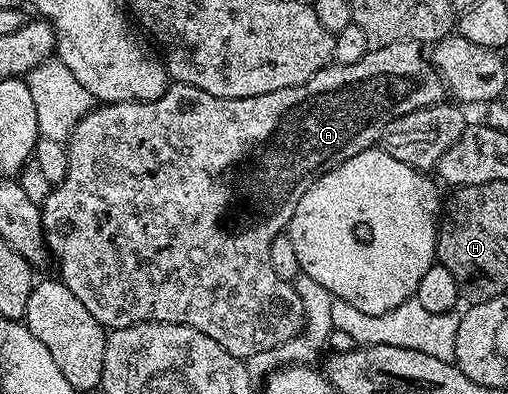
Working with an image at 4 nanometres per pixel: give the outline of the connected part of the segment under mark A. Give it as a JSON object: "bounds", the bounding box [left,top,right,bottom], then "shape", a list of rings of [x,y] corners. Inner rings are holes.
{"bounds":[40,41,442,359],"shape":[[[399,41],[398,43],[390,43],[381,49],[369,49],[365,57],[358,59],[358,63],[350,63],[349,65],[337,65],[333,63],[327,65],[322,71],[318,71],[310,79],[306,79],[304,85],[286,87],[282,91],[274,91],[266,95],[254,95],[253,97],[215,97],[214,95],[210,95],[210,91],[202,91],[193,85],[172,83],[169,84],[167,91],[165,91],[161,97],[153,101],[118,101],[115,103],[97,104],[72,129],[72,133],[66,142],[68,151],[66,175],[49,191],[48,197],[44,200],[40,211],[40,223],[44,226],[44,244],[48,246],[51,260],[53,262],[56,260],[56,265],[60,268],[60,273],[58,273],[59,280],[63,281],[66,287],[70,287],[70,291],[74,291],[74,295],[78,295],[78,299],[82,299],[82,307],[86,307],[86,311],[90,311],[90,315],[94,315],[94,319],[98,319],[98,323],[104,326],[105,330],[108,331],[121,329],[122,327],[130,327],[131,325],[138,324],[139,321],[161,321],[162,323],[185,325],[186,327],[194,327],[198,331],[202,331],[202,335],[210,335],[210,339],[214,339],[214,343],[218,343],[226,351],[230,351],[230,355],[241,359],[258,355],[258,351],[270,351],[274,347],[278,347],[282,343],[294,339],[304,329],[302,299],[296,294],[296,287],[293,282],[283,281],[281,277],[274,275],[274,267],[270,267],[270,243],[275,237],[281,236],[281,234],[287,230],[290,219],[294,215],[294,211],[298,207],[302,195],[311,185],[315,185],[316,180],[320,178],[323,173],[329,173],[331,169],[338,167],[346,159],[350,159],[362,151],[373,148],[373,146],[379,142],[381,131],[383,131],[395,117],[401,117],[410,111],[421,109],[422,107],[441,100],[440,89],[442,82],[440,74],[433,69],[432,62],[426,56],[425,50],[423,53],[420,49],[423,48],[415,41]]]}

